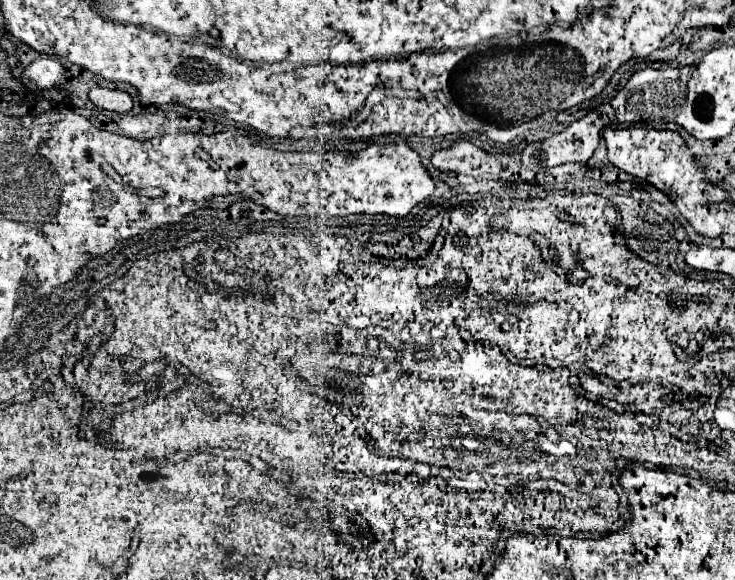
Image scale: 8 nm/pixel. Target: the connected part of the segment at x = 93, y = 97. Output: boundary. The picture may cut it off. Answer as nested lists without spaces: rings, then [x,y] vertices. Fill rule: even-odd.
[[[92,88],[89,92],[89,99],[102,110],[110,112],[130,112],[132,110],[132,96],[122,90],[110,90],[110,88]]]

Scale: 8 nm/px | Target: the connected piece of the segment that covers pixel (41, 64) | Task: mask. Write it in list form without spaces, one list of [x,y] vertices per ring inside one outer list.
[[[38,58],[36,62],[32,62],[24,70],[24,78],[32,80],[40,88],[52,88],[62,78],[62,72],[64,72],[64,68],[62,68],[62,64],[58,60],[54,60],[54,58]]]

